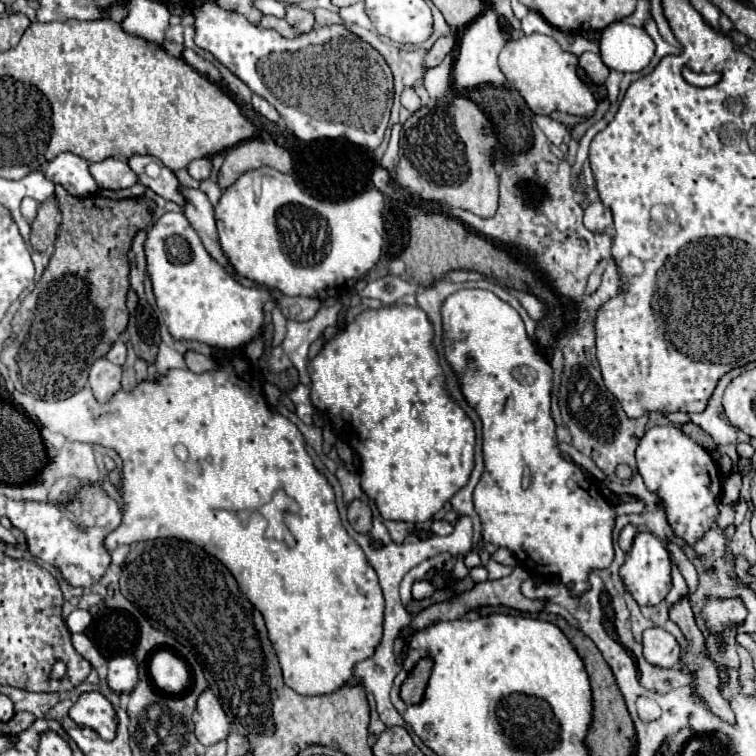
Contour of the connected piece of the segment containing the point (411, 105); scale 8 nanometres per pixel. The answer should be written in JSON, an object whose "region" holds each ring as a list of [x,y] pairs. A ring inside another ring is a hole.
{"region":[[[404,88],[404,90],[402,90],[400,102],[402,102],[402,106],[406,106],[410,112],[414,112],[414,110],[418,110],[418,108],[422,106],[422,104],[420,104],[418,94],[416,94],[412,88]]]}

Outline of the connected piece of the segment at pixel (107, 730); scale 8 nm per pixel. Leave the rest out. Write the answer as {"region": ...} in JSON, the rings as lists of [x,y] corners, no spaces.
{"region":[[[84,692],[78,702],[70,708],[70,718],[78,726],[96,730],[104,740],[116,738],[118,716],[114,704],[100,692]]]}

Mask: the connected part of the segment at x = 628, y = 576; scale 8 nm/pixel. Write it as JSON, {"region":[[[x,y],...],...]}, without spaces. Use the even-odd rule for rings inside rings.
{"region":[[[648,530],[636,532],[632,550],[626,554],[626,562],[620,568],[620,576],[624,586],[640,606],[654,606],[662,602],[672,588],[672,558],[666,542]]]}

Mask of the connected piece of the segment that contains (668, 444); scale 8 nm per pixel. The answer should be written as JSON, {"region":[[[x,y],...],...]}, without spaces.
{"region":[[[654,426],[654,428],[650,428],[644,436],[642,436],[642,440],[640,440],[640,444],[638,444],[638,448],[636,448],[636,462],[638,462],[638,472],[640,472],[640,476],[644,478],[644,484],[648,486],[648,490],[650,492],[656,492],[660,498],[662,498],[662,502],[664,502],[664,508],[666,508],[666,516],[668,516],[668,522],[672,524],[672,528],[674,528],[674,532],[678,534],[678,536],[682,536],[686,542],[696,542],[706,530],[710,530],[712,528],[712,524],[714,524],[714,520],[716,520],[716,516],[718,516],[718,504],[720,504],[720,492],[722,498],[722,474],[720,470],[718,470],[718,466],[714,464],[714,460],[712,460],[712,456],[708,454],[708,450],[706,448],[702,448],[700,444],[696,444],[692,438],[688,438],[680,428],[676,428],[676,426]]]}

